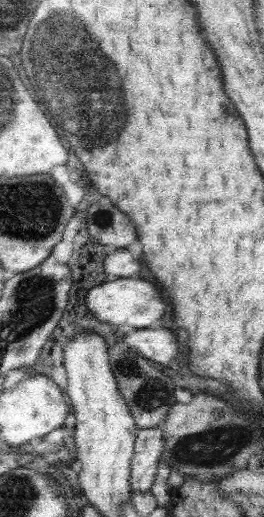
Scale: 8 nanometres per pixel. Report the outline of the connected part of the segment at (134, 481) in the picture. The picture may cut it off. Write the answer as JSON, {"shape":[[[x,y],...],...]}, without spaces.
{"shape":[[[158,425],[136,429],[131,462],[129,463],[129,486],[131,491],[149,492],[153,484],[157,462],[163,450],[163,431]]]}

